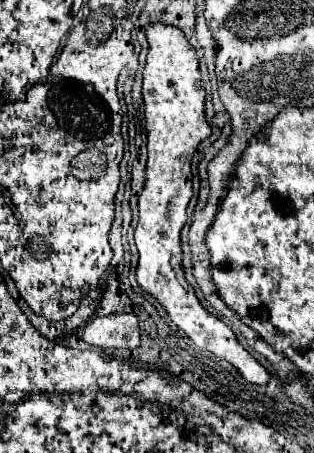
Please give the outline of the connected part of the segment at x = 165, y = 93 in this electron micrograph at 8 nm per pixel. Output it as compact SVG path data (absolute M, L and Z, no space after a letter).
M149 24L147 42L149 54L143 74L143 102L149 136L149 160L145 190L139 196L139 224L134 231L135 244L139 248L137 282L143 290L155 294L155 298L169 312L171 320L193 340L197 348L209 350L231 362L247 382L267 384L271 374L237 342L225 322L201 306L195 290L183 278L181 228L187 220L185 208L193 196L191 158L197 146L211 136L211 124L205 118L205 88L199 72L199 60L185 34L175 26Z

